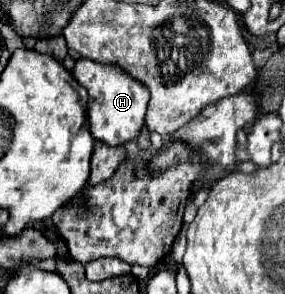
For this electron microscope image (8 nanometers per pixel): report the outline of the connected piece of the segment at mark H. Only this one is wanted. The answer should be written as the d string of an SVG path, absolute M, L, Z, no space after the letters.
M80 57L74 67L74 77L80 85L88 89L88 119L90 119L90 133L94 139L104 141L108 145L128 143L138 137L140 129L144 127L144 115L150 101L150 91L144 83L132 79L130 73L122 71L116 63L98 63L86 57Z

